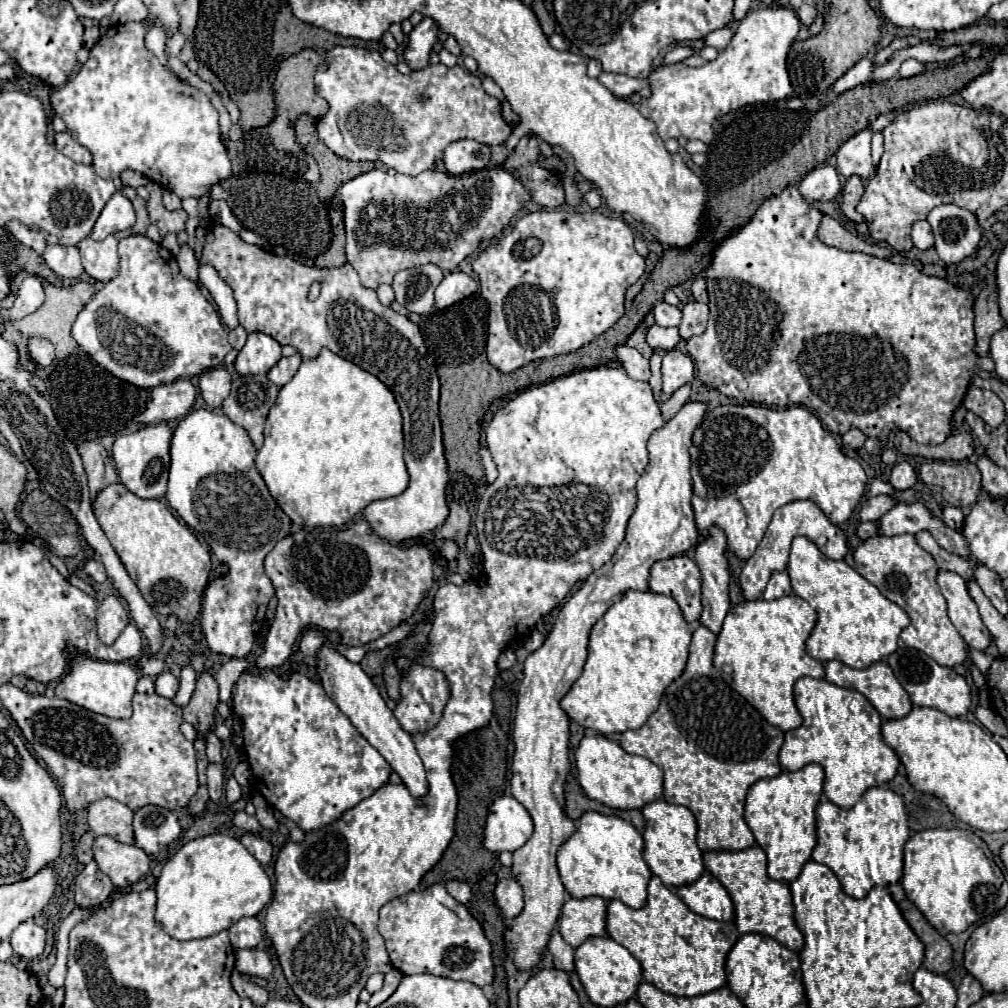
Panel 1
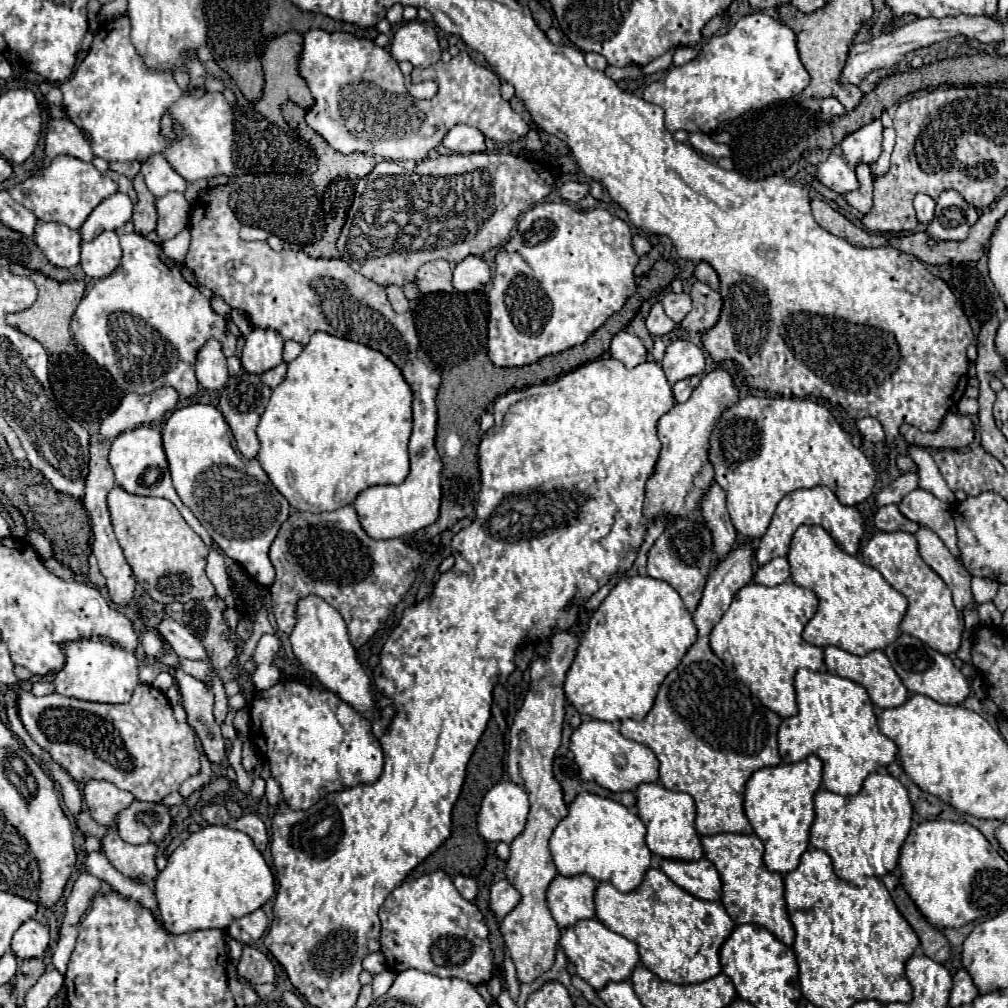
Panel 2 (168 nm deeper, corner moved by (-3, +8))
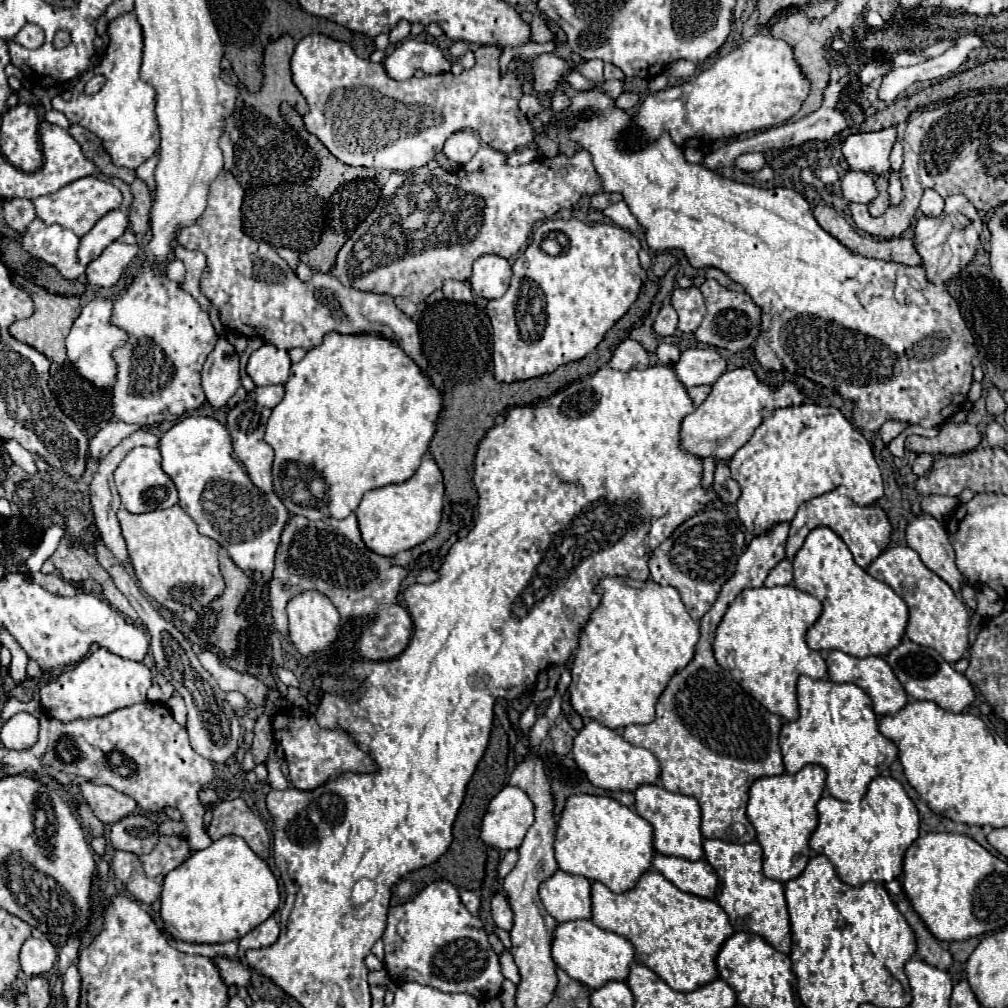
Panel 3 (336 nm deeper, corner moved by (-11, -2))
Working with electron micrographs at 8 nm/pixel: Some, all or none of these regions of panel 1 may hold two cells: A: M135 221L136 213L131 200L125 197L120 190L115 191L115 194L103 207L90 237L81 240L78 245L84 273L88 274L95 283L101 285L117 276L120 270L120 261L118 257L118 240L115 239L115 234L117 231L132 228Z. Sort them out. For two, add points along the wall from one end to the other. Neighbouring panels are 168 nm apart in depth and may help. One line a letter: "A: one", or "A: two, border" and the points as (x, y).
A: two, border (114, 235), (109, 234), (100, 240), (89, 237)

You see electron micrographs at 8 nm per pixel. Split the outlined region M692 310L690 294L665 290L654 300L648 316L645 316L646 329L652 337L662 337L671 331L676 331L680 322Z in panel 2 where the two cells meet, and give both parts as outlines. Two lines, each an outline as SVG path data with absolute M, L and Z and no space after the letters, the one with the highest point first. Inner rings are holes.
M665 290L659 297L664 313L679 326L680 322L688 315L692 310L692 298L690 294L682 291L680 293L673 292L671 290Z
M660 299L653 302L648 316L645 316L646 329L652 337L662 337L671 331L676 331L678 326L664 313L663 305Z

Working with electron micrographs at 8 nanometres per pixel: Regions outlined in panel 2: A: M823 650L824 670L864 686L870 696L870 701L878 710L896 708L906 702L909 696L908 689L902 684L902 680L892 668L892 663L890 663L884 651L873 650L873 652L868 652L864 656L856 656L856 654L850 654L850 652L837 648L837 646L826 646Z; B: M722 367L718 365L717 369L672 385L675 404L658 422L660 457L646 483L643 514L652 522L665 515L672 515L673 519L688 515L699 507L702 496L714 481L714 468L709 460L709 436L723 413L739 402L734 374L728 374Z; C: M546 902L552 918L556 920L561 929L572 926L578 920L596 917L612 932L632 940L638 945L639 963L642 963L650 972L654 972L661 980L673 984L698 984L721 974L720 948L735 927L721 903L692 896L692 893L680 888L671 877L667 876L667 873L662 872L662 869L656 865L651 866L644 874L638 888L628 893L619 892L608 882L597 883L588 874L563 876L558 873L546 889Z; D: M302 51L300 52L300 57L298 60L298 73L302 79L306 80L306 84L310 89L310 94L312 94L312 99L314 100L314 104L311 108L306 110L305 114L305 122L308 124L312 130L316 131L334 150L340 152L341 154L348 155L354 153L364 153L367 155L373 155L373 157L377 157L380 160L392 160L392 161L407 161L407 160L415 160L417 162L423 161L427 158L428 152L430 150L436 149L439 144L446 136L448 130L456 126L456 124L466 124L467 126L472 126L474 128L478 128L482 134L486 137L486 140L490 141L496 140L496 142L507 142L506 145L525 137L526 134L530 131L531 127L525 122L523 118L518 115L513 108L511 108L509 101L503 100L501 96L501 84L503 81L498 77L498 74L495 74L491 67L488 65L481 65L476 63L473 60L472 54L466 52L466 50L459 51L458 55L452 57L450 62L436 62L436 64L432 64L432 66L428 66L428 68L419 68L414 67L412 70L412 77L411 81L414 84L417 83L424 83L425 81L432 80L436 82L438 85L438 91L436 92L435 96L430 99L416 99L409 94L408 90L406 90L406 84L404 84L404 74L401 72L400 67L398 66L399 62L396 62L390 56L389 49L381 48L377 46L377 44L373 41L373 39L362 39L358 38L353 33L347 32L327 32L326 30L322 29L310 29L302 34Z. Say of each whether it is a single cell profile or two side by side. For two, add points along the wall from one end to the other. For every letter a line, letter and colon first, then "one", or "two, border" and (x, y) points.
A: one
B: two, border (701, 375), (699, 382), (693, 388), (690, 395), (684, 401), (675, 403)
C: two, border (597, 883), (593, 891), (595, 916)
D: one

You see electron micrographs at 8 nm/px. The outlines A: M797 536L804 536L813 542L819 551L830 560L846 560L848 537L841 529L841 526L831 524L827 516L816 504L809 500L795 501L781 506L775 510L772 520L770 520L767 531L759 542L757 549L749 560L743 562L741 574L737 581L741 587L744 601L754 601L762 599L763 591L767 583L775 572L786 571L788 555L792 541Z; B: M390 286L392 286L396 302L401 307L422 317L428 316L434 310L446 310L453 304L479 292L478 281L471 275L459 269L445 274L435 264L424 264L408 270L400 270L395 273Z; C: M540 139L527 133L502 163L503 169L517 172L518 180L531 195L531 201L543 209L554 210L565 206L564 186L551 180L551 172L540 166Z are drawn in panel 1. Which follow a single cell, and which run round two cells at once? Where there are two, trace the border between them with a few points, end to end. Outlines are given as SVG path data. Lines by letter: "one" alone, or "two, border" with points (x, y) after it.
A: one
B: two, border (445, 274), (434, 289), (433, 301), (436, 309)
C: one

